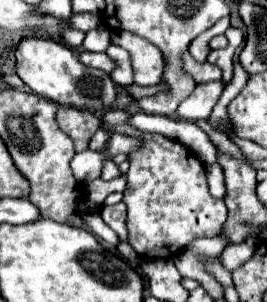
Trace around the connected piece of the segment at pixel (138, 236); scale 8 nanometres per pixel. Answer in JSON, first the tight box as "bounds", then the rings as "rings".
{"bounds":[103,110,227,260],"rings":[[[111,110],[103,118],[113,132],[139,136],[145,140],[145,144],[129,156],[131,168],[127,172],[127,188],[123,192],[123,202],[127,206],[129,244],[143,258],[167,260],[195,238],[217,236],[227,220],[227,208],[223,200],[217,200],[209,194],[205,166],[189,148],[163,134],[145,134],[133,130],[125,124],[129,116],[129,112]]]}

